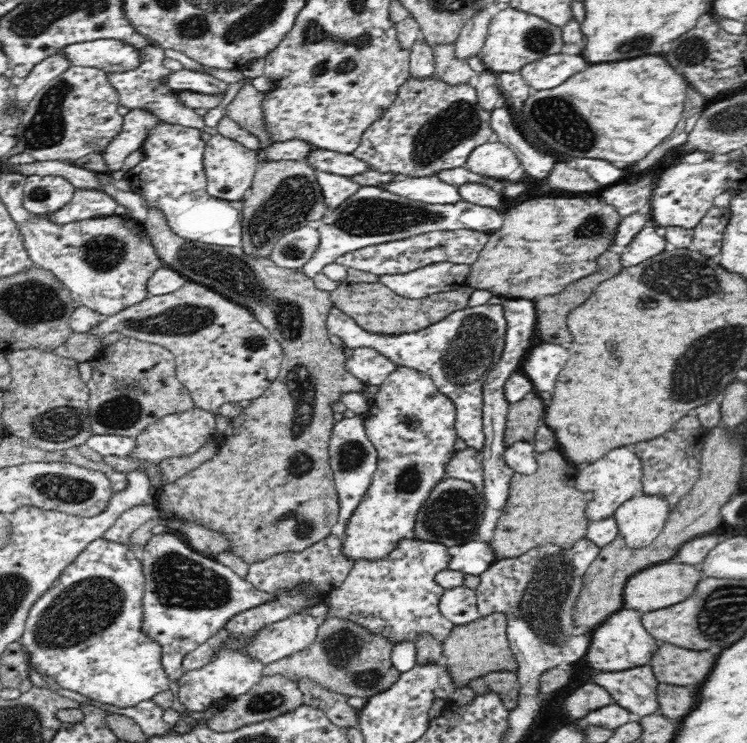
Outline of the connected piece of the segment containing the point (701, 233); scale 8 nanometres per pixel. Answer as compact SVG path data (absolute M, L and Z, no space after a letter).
M712 205L702 220L693 228L690 248L698 250L708 258L721 254L722 238L730 220L730 207L718 208Z

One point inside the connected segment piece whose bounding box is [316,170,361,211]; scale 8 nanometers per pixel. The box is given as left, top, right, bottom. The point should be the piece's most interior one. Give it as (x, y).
(336, 188)

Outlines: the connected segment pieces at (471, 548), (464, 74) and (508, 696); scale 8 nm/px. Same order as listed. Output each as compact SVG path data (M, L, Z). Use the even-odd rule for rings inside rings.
M470 540L452 549L448 568L464 574L480 576L494 561L496 561L496 553L490 543Z
M454 43L434 46L434 58L435 76L450 84L468 83L470 78L476 74L467 61L455 57Z
M495 671L470 681L467 686L473 689L475 694L495 692L508 710L516 708L520 688L517 673Z

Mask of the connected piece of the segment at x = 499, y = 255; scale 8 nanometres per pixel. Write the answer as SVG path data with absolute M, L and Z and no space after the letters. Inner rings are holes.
M534 198L520 206L508 209L502 226L489 235L488 242L479 254L477 262L470 266L466 282L473 289L489 290L496 296L509 299L535 300L557 295L574 280L592 274L598 268L598 256L613 245L614 235L622 220L618 211L598 198Z

